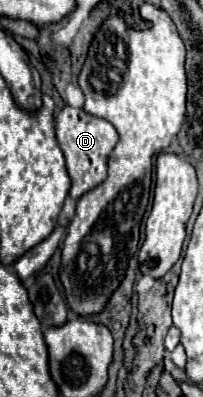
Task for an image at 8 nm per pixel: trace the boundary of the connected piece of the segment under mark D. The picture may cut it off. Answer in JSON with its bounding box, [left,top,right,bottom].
[55,106,119,200]

